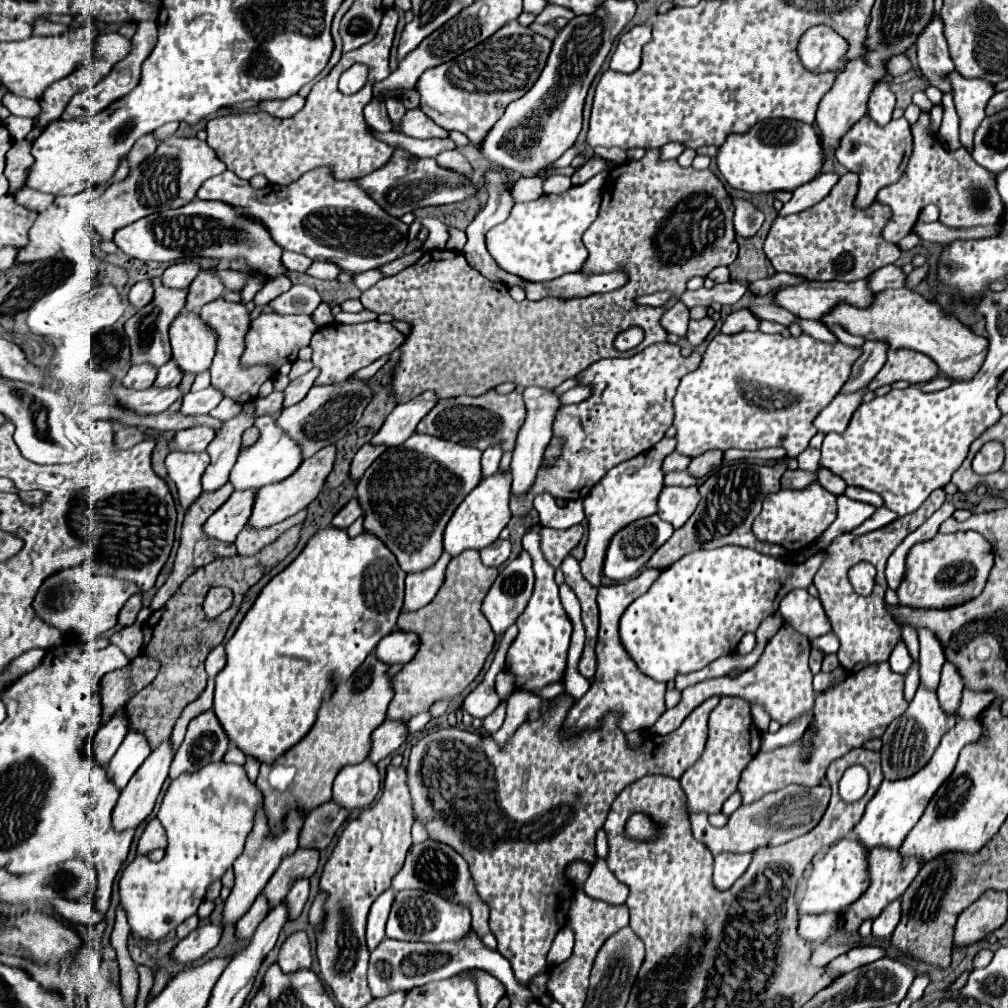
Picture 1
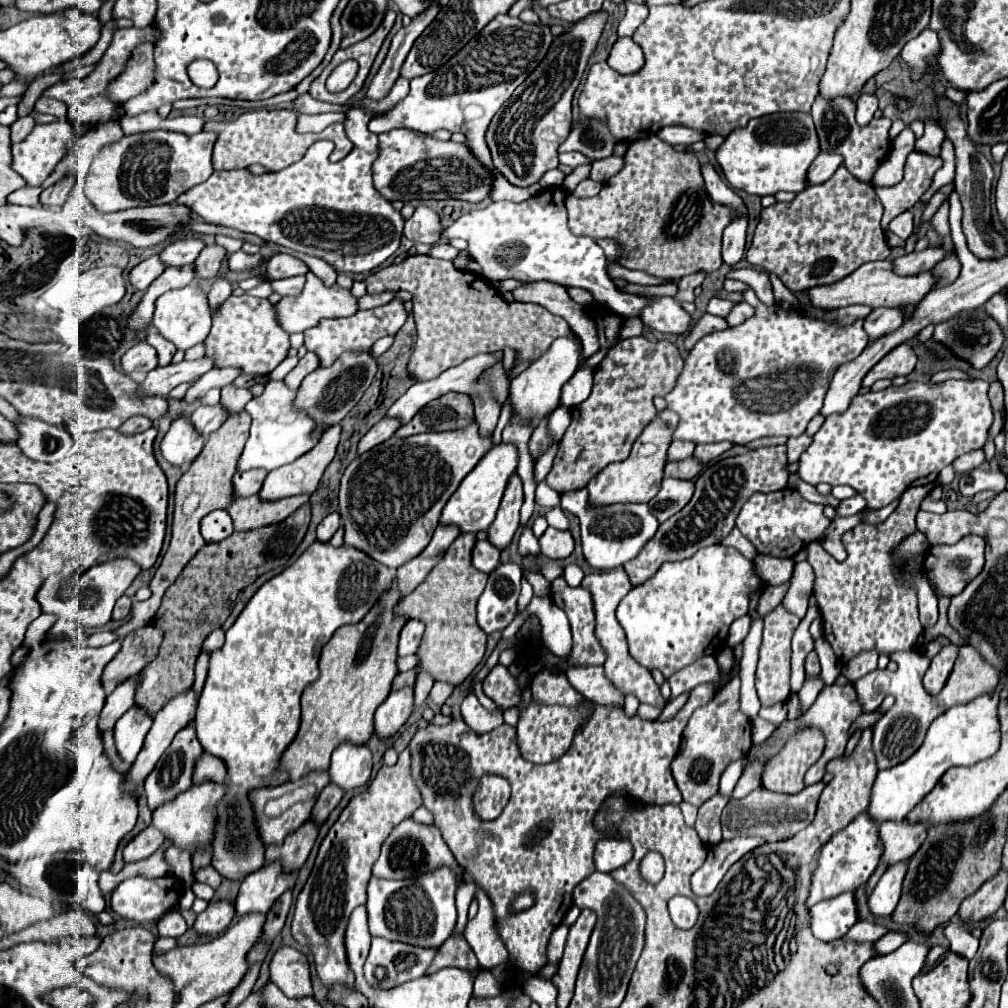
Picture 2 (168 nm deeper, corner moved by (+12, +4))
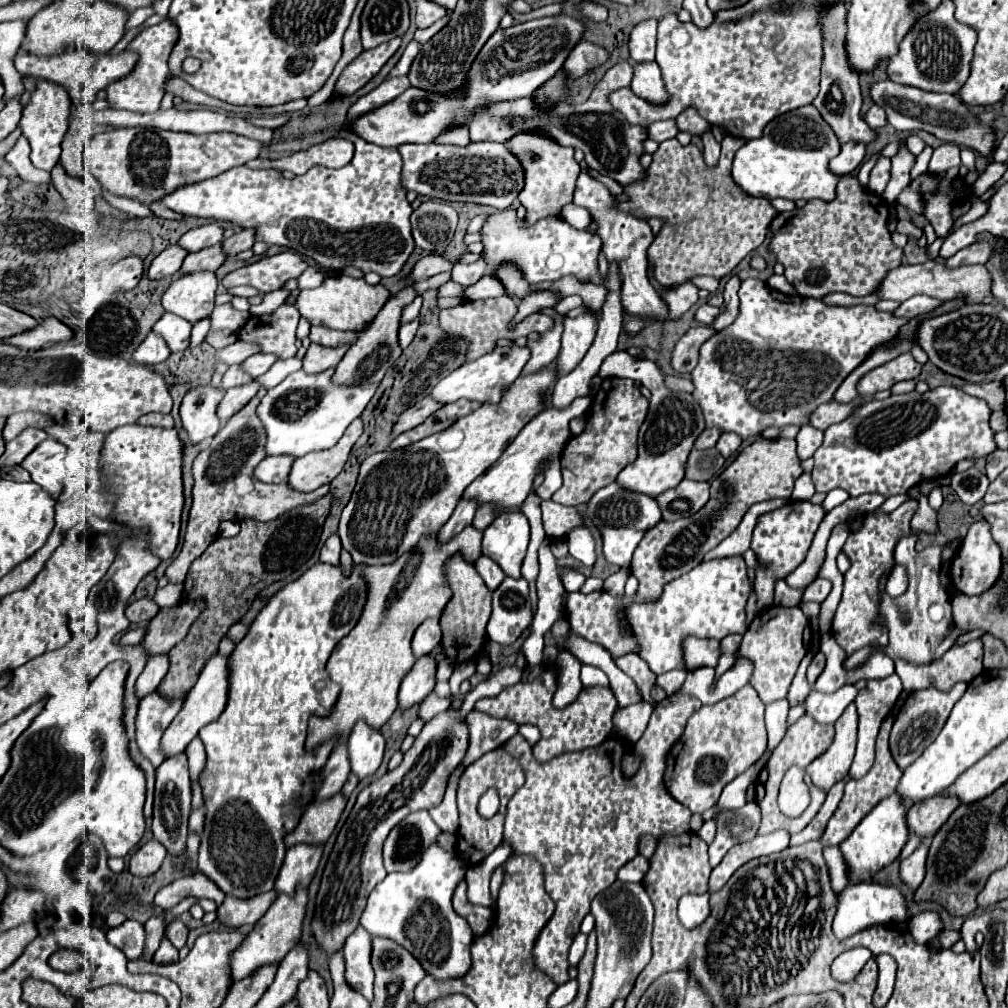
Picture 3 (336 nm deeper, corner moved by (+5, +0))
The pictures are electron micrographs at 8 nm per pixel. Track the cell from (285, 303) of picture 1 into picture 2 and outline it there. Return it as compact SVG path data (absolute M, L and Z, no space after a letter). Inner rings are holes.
M292 276L292 278L284 278L284 280L274 280L272 288L274 288L274 292L278 292L282 296L296 296L304 288L304 282L306 282L304 276Z

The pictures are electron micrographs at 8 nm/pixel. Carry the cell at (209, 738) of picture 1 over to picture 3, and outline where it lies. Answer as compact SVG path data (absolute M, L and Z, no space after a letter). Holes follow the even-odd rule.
M187 754L165 758L155 770L155 806L153 806L153 836L163 842L167 852L173 856L185 854L185 840L188 838L188 819L191 812L191 780L187 770Z

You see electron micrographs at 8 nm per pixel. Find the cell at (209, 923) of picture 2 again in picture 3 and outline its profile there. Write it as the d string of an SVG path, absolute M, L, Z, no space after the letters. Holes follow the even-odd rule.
M265 892L257 894L251 898L235 898L235 896L225 896L223 904L217 908L217 922L229 928L239 928L239 926L253 926L271 906L271 902L277 898L277 894Z

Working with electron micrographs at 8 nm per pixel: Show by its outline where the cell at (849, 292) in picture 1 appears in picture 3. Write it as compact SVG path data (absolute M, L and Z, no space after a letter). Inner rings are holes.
M933 260L925 264L917 264L917 266L901 264L887 272L883 282L877 286L875 294L879 296L879 300L895 300L895 302L905 302L911 296L925 294L937 300L951 300L957 296L967 296L969 304L975 304L975 302L989 304L991 302L991 276L987 274L985 266L959 266L955 270L947 270L945 266L935 264Z

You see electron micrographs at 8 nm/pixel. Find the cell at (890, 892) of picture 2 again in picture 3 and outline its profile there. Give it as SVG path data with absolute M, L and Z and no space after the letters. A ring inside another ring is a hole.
M929 840L923 842L909 858L905 858L901 862L899 878L911 890L915 890L923 882L923 878L925 878L925 858L927 858L927 850L929 850Z

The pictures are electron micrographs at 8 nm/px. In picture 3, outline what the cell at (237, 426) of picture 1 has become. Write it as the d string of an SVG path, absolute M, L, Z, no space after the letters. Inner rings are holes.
M229 366L229 370L223 374L223 388L229 390L233 386L241 386L241 384L249 384L253 378L249 374L243 374L243 370L239 370L239 366Z

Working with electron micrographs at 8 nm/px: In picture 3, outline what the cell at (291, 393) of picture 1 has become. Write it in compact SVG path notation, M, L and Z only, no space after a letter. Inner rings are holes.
M311 344L305 358L303 358L303 370L307 374L319 374L319 372L325 372L329 368L335 368L343 354L347 352L347 348L339 348L339 350L329 350L325 346L319 346L319 344Z

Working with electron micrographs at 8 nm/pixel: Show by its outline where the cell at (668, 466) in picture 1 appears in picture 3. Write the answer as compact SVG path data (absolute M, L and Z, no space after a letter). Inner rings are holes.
M703 430L701 434L699 434L699 438L695 440L695 444L693 444L693 448L695 450L705 450L705 448L713 448L715 446L715 442L719 440L719 430Z

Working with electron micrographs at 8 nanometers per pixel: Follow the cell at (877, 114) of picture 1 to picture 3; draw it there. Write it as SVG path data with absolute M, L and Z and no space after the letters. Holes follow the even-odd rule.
M873 104L869 110L867 110L867 114L865 114L865 122L875 130L875 128L881 128L881 126L885 126L887 124L887 118L885 118L885 110L881 108L881 106L877 106L877 104Z

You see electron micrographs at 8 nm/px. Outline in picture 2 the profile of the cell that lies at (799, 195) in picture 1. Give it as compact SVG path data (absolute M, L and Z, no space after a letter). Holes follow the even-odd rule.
M818 154L816 160L812 162L810 170L808 170L808 184L822 184L824 180L828 180L836 168L842 164L840 154Z

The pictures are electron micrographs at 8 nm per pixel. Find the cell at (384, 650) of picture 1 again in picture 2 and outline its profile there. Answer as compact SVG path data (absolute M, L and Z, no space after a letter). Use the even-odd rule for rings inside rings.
M408 620L406 626L404 626L402 632L400 632L398 654L400 654L400 656L416 654L422 634L424 634L424 622L422 622L422 620Z

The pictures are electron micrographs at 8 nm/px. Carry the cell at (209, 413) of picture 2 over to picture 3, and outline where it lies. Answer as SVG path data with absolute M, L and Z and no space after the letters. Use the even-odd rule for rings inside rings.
M253 380L253 382L247 384L247 386L237 386L237 388L227 390L225 396L223 396L223 400L219 402L219 408L217 408L217 418L219 418L221 426L225 426L227 420L229 420L233 414L237 414L237 412L257 394L259 388L261 388L261 386Z

